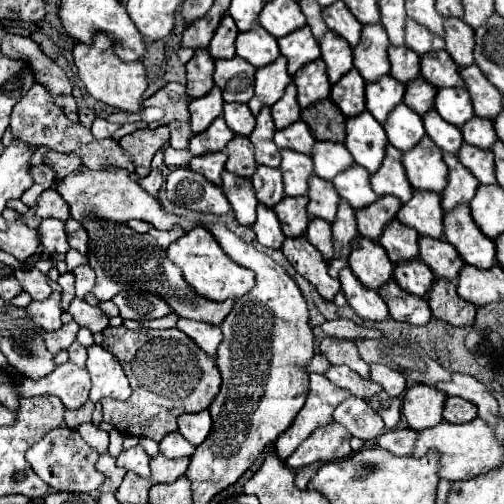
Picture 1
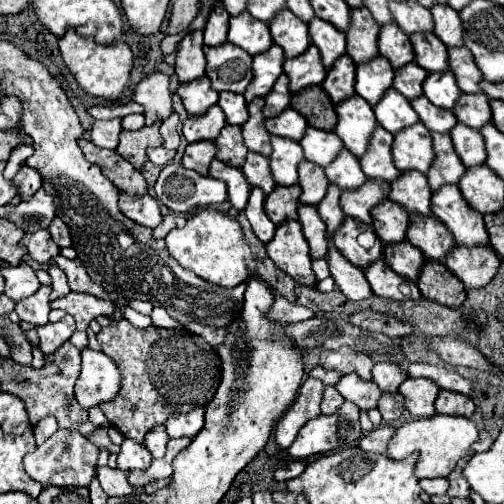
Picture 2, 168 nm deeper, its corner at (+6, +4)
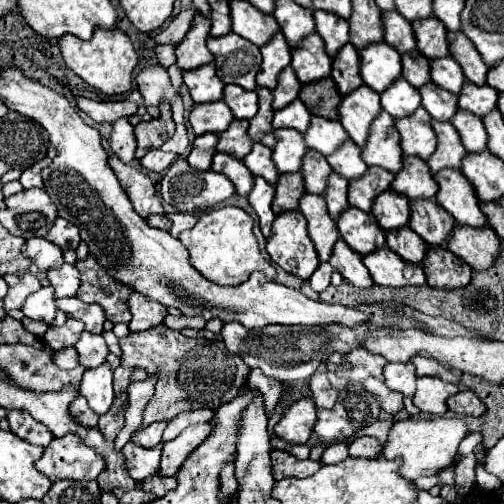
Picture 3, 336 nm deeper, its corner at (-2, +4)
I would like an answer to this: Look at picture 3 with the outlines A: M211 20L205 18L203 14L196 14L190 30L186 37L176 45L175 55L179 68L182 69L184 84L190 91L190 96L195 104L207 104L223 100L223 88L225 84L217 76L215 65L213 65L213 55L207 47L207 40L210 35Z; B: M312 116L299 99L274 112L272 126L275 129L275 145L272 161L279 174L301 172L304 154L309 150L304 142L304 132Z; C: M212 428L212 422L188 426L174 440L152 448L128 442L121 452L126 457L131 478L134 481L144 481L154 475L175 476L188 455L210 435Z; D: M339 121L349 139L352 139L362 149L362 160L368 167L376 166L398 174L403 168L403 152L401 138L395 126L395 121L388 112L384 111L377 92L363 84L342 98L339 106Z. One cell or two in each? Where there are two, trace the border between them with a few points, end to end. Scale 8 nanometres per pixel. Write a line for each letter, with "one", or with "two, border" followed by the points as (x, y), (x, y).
A: two, border (212, 62), (210, 61), (203, 66), (182, 71)
B: two, border (275, 129), (290, 127), (297, 129), (303, 135)
C: two, border (162, 444), (160, 459), (157, 474)
D: two, border (382, 109), (371, 122), (369, 134), (362, 149)

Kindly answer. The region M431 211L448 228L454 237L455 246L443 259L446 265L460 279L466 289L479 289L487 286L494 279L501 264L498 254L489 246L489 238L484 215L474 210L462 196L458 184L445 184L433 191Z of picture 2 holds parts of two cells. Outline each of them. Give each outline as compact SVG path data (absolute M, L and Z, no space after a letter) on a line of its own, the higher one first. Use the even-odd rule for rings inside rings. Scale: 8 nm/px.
M445 184L433 191L431 211L452 233L455 245L489 245L484 215L466 202L458 184Z
M455 245L444 257L443 264L460 279L466 289L479 289L494 279L501 259L489 245Z

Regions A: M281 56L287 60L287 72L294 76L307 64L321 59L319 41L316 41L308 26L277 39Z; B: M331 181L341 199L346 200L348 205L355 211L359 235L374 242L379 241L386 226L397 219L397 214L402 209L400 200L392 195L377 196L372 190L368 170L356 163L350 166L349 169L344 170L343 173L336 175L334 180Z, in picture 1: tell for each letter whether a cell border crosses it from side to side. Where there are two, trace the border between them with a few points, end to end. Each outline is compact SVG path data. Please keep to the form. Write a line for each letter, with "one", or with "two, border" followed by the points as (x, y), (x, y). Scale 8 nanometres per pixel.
A: one
B: two, border (379, 199), (366, 205), (354, 210)

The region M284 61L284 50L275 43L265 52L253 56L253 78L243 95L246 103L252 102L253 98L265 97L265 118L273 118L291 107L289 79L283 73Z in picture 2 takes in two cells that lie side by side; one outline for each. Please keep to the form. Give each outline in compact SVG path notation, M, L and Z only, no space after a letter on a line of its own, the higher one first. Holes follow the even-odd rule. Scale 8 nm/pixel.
M272 43L265 52L256 53L253 56L253 78L243 92L246 103L252 102L253 98L268 95L276 79L283 73L284 61L284 50L275 43Z
M282 73L276 79L272 90L265 96L265 106L263 108L265 118L273 118L273 116L277 116L283 110L291 107L291 98L288 76Z

